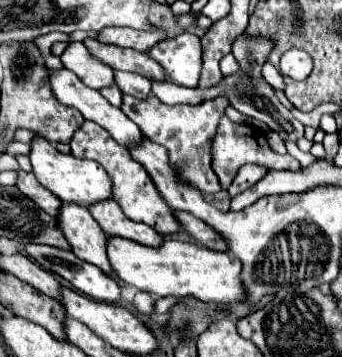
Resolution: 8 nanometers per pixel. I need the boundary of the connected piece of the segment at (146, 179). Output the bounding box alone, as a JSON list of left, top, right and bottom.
[69,121,181,235]

